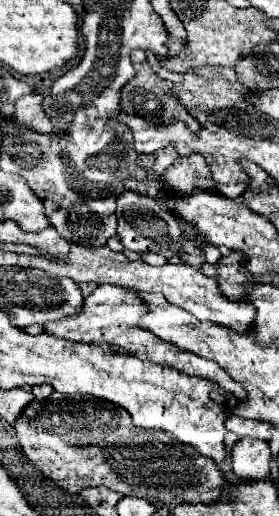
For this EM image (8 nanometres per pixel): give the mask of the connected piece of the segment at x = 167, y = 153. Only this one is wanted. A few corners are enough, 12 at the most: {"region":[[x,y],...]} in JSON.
{"region":[[173,145],[155,151],[155,171],[173,165],[179,157]]}

